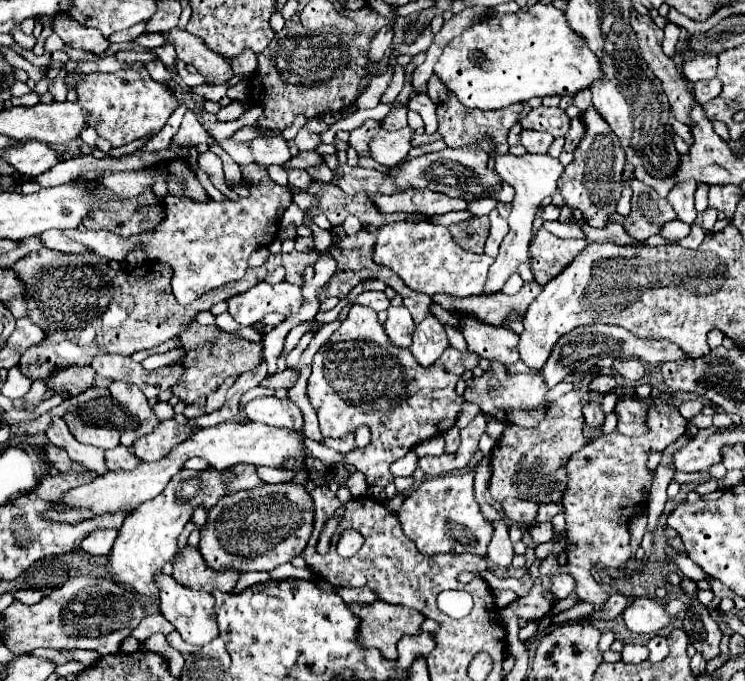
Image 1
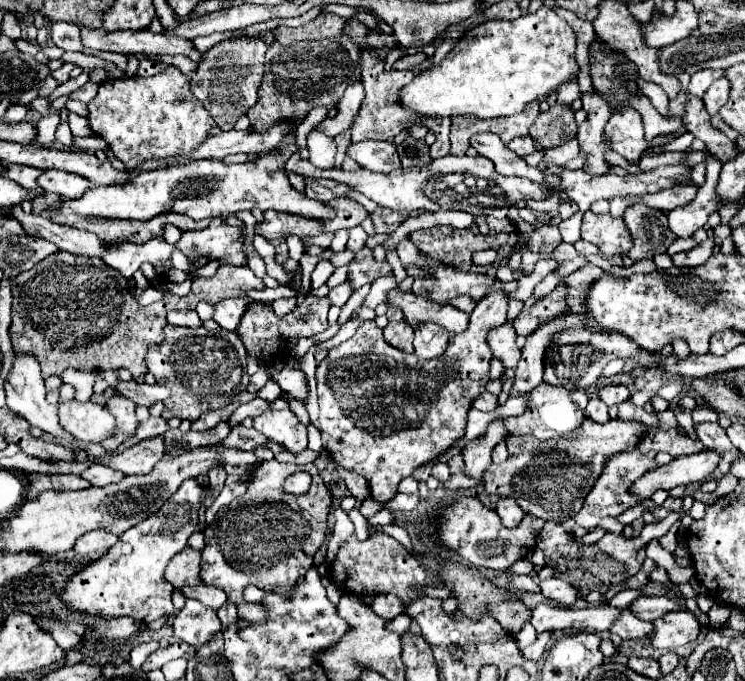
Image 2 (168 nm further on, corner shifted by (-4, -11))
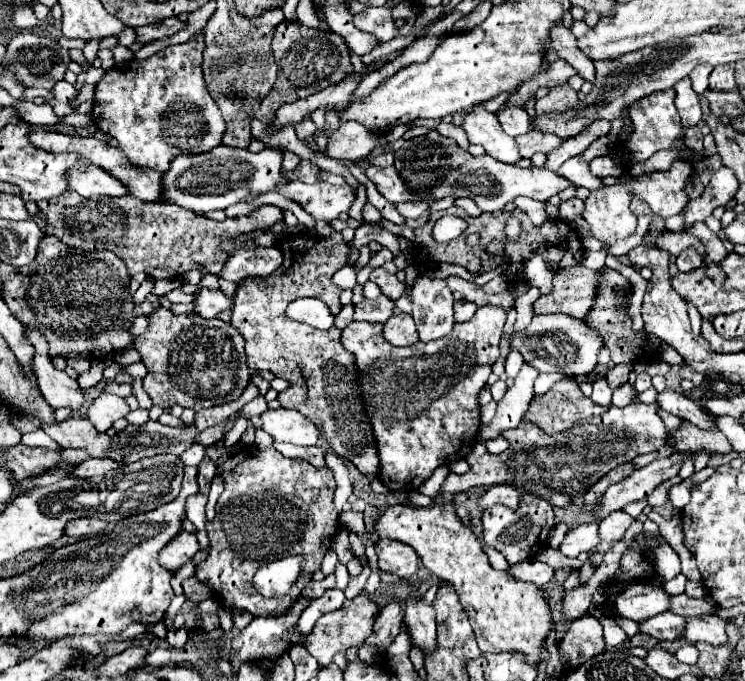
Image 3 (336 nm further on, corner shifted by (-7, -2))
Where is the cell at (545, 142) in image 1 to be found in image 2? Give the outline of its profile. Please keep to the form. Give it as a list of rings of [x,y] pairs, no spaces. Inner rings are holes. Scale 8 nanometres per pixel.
[[[523,135],[523,137],[515,137],[515,139],[509,143],[509,147],[511,147],[511,149],[517,153],[517,155],[521,155],[521,157],[535,153],[535,147],[533,147],[533,139],[531,139],[529,135]]]

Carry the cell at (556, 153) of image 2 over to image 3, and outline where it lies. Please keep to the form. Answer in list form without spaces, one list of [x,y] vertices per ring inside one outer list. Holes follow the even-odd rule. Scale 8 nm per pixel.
[[[530,130],[528,134],[516,138],[516,142],[518,142],[520,154],[524,158],[532,158],[532,154],[536,152],[544,152],[544,154],[552,152],[562,144],[562,138],[556,138],[556,134],[542,134],[542,132]]]

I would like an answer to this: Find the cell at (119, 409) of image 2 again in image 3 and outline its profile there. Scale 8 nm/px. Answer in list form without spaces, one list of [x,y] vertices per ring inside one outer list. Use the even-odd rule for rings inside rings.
[[[102,392],[88,408],[86,412],[86,418],[92,420],[94,428],[100,432],[100,434],[106,434],[106,430],[112,426],[112,422],[120,420],[120,418],[126,418],[126,414],[130,412],[130,406],[126,404],[124,398],[116,396],[116,394],[108,394],[108,392]]]

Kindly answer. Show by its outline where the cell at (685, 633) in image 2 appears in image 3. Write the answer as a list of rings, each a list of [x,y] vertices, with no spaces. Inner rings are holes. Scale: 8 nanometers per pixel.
[[[686,616],[688,626],[684,626],[684,638],[690,644],[708,642],[708,644],[726,644],[726,622],[716,616]]]

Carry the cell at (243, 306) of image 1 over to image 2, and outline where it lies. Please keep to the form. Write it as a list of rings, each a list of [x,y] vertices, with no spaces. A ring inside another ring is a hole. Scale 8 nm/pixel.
[[[227,297],[213,303],[213,319],[229,331],[237,329],[237,319],[241,319],[241,311],[245,311],[245,303],[251,303],[249,297]]]

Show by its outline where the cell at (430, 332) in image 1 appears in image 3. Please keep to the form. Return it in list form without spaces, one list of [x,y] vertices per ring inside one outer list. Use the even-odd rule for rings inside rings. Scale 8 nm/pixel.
[[[420,276],[412,288],[412,318],[422,342],[438,340],[450,334],[454,326],[454,298],[440,278]]]

